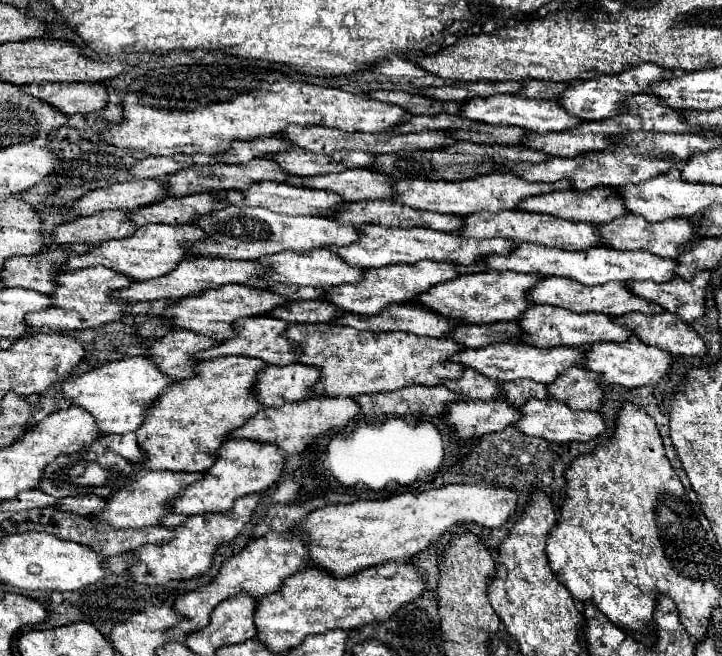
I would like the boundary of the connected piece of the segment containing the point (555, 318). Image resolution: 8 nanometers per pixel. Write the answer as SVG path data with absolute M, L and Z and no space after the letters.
M536 305L536 309L532 309L532 313L528 313L528 317L522 317L520 321L524 321L524 329L528 329L528 345L536 345L536 347L576 347L576 345L594 345L594 343L602 343L602 341L628 341L634 337L634 331L624 327L624 325L616 325L612 321L610 315L600 315L600 313L574 313L562 307L554 307L554 305Z

